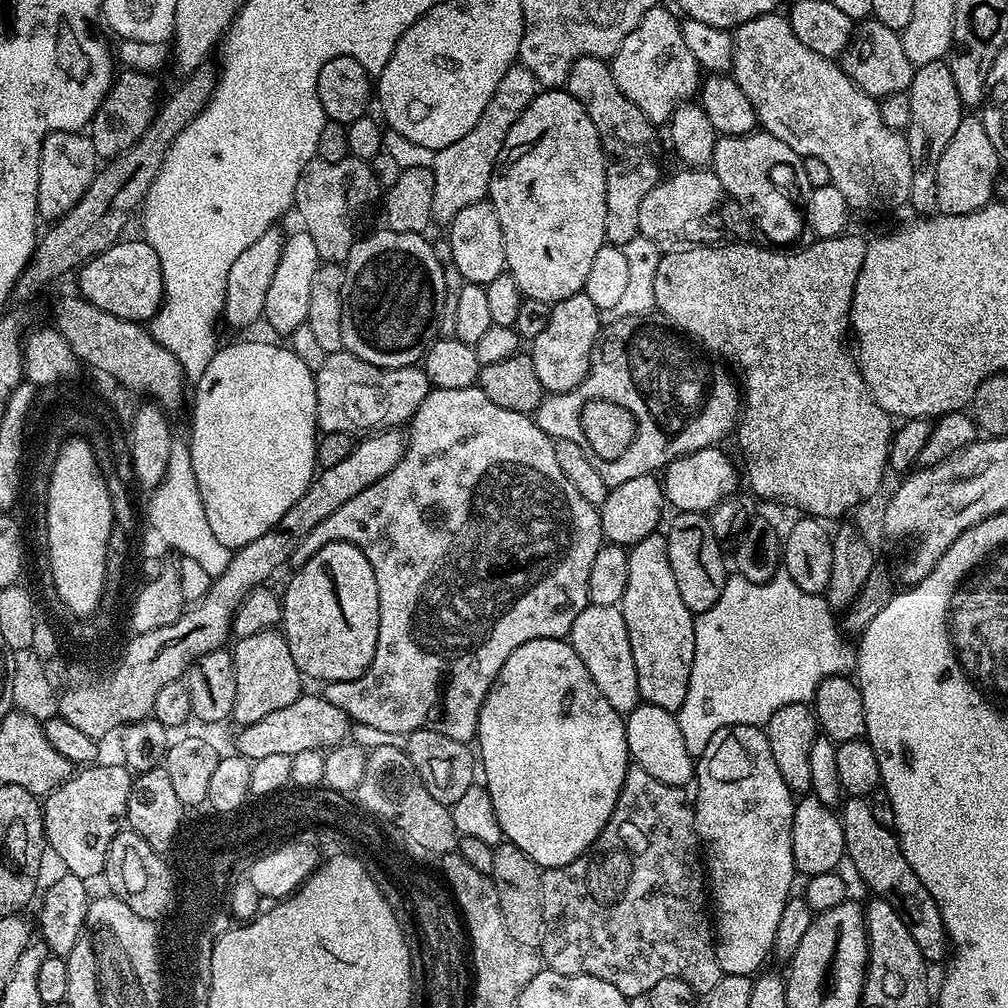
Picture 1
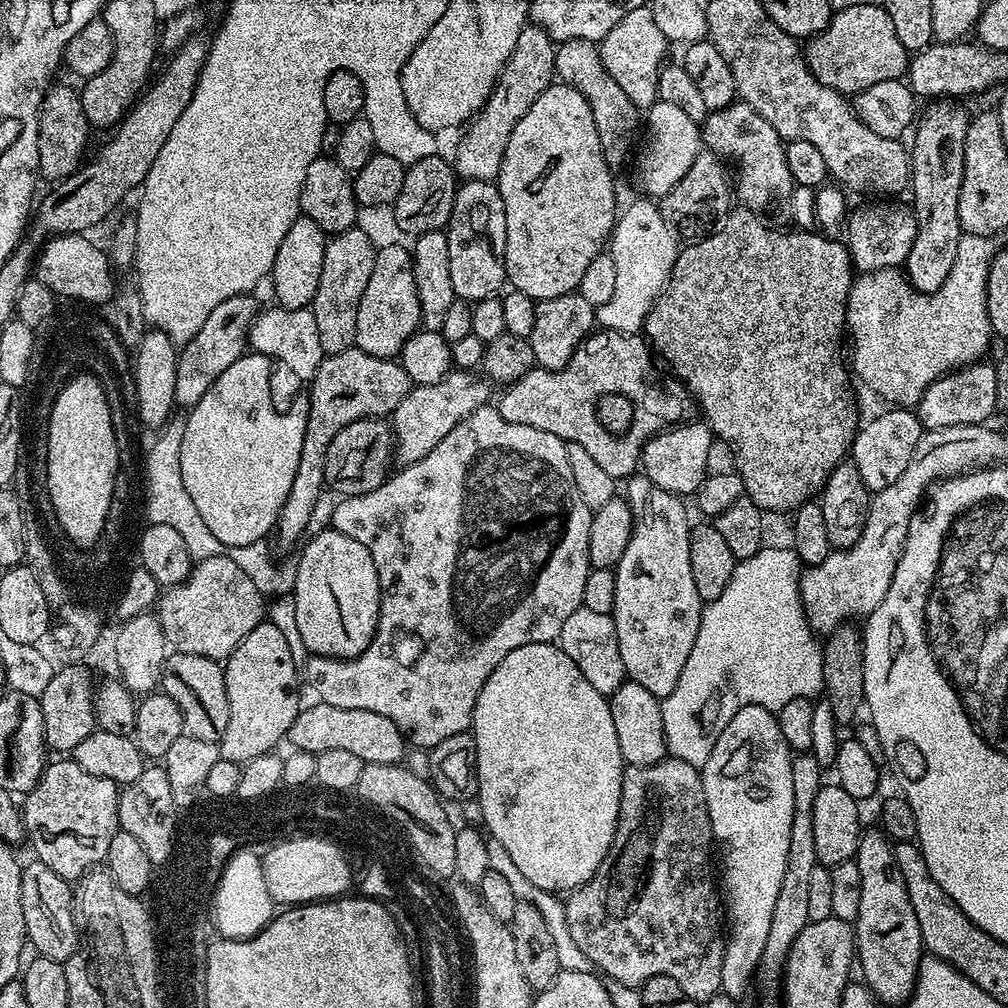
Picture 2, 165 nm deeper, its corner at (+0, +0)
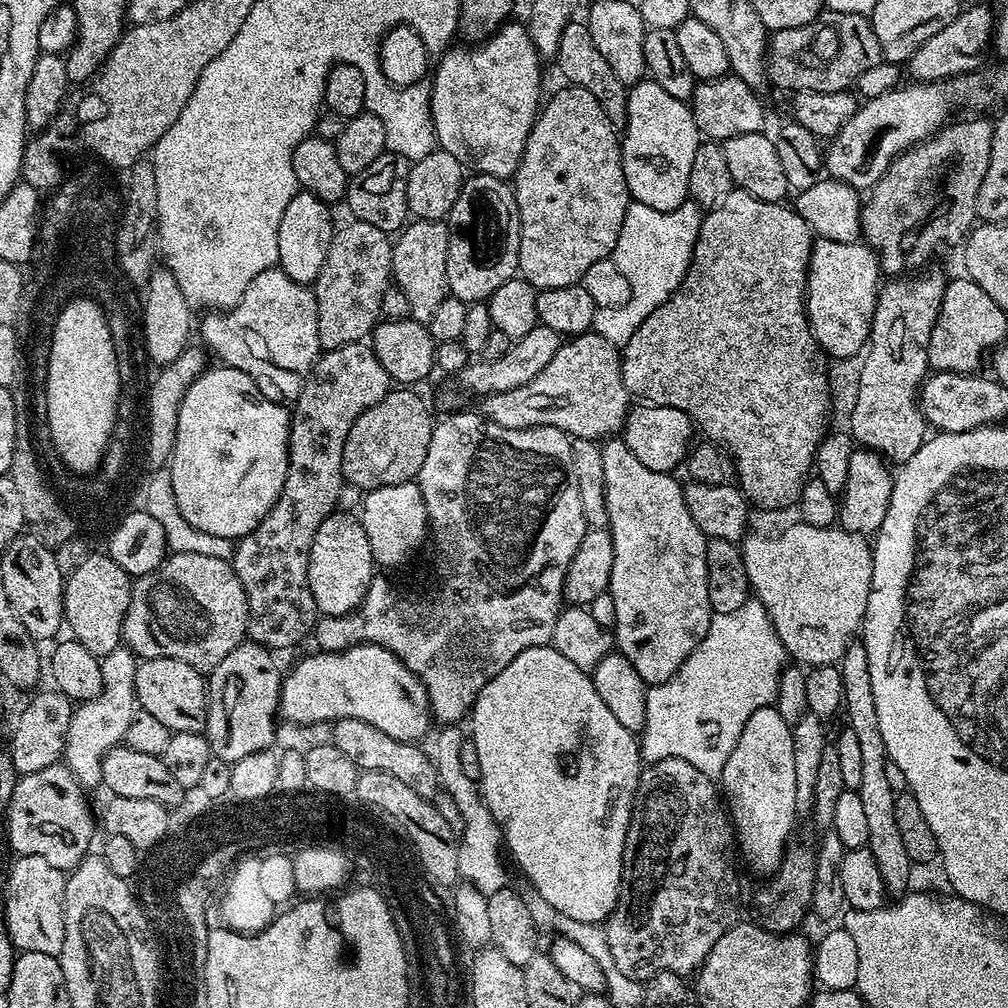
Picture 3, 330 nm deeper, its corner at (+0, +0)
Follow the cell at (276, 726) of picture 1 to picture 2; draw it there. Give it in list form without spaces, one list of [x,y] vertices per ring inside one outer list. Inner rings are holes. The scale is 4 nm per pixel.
[[[313,703],[312,712],[316,715],[316,752],[326,750],[350,750],[350,754],[358,754],[365,765],[398,764],[405,759],[406,741],[404,734],[390,722],[390,718],[382,714],[374,714],[374,710],[342,710],[342,706]]]

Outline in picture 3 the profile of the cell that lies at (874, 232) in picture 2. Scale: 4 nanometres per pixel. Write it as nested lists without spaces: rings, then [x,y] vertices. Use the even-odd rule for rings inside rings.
[[[822,237],[813,241],[805,308],[811,330],[829,357],[848,360],[867,345],[881,278],[879,257],[867,243],[838,243]]]

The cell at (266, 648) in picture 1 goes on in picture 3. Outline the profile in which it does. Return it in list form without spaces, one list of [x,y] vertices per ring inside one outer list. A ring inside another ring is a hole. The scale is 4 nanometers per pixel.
[[[245,642],[230,650],[210,673],[204,732],[212,754],[227,764],[246,758],[246,754],[258,754],[258,750],[273,747],[280,711],[282,671],[272,656],[275,655],[262,645]]]

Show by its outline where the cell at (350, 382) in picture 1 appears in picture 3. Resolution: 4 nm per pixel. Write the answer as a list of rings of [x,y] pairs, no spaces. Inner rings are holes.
[[[361,342],[324,352],[310,370],[302,390],[296,395],[296,409],[291,409],[288,425],[288,469],[282,494],[258,527],[235,541],[230,561],[232,569],[238,574],[238,582],[242,582],[246,590],[247,639],[251,643],[277,650],[276,648],[292,648],[299,640],[304,640],[307,636],[309,639],[313,635],[318,613],[314,594],[310,594],[308,585],[308,563],[318,526],[322,526],[322,522],[331,512],[337,511],[336,499],[339,498],[340,491],[346,488],[342,474],[342,446],[346,446],[346,434],[350,434],[350,426],[354,426],[354,422],[358,422],[360,415],[370,410],[370,406],[382,402],[393,384],[394,381],[386,374],[386,370],[382,370],[382,362],[378,362],[372,347]]]

